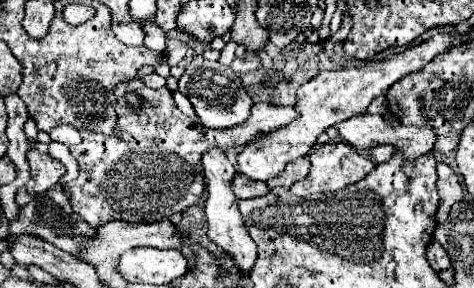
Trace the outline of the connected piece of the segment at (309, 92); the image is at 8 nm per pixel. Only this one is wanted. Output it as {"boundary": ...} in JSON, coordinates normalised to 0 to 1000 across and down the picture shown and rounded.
{"boundary":[[[918,118],[914,132],[897,139],[884,160],[867,160],[854,167],[842,188],[829,188],[816,208],[787,208],[774,215],[770,229],[736,229],[724,243],[703,243],[703,250],[677,250],[673,264],[665,264],[656,285],[639,292],[627,313],[627,389],[635,396],[627,417],[618,417],[610,438],[589,444],[572,465],[551,472],[551,486],[530,493],[513,514],[513,528],[500,542],[504,576],[508,576],[508,604],[534,618],[534,625],[568,625],[580,618],[597,597],[597,583],[605,576],[605,563],[618,563],[635,542],[648,542],[656,528],[656,514],[665,507],[669,479],[677,458],[686,458],[694,438],[715,431],[732,410],[745,410],[749,396],[770,396],[774,368],[795,340],[795,333],[812,333],[816,313],[850,264],[888,243],[897,222],[909,215],[909,201],[918,201],[922,188],[947,174],[951,139],[964,118]]]}

